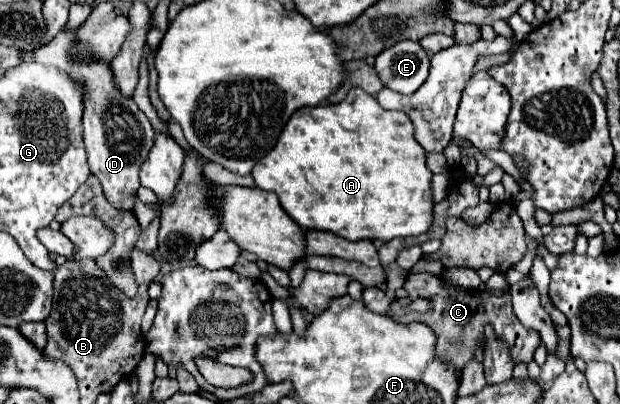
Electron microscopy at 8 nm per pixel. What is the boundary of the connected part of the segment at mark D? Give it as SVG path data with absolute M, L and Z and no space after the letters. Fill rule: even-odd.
M64 26L54 36L48 46L42 46L31 52L24 53L22 62L39 63L44 66L58 66L60 70L68 72L76 82L82 82L82 126L84 126L84 144L88 154L88 166L90 172L100 180L106 198L118 206L120 210L132 212L132 198L140 186L138 170L144 162L150 144L154 140L154 128L144 116L144 112L136 106L132 98L126 98L114 82L114 72L110 66L110 60L100 58L70 58L70 50L74 48L74 38L80 28ZM106 118L106 120L104 120Z

